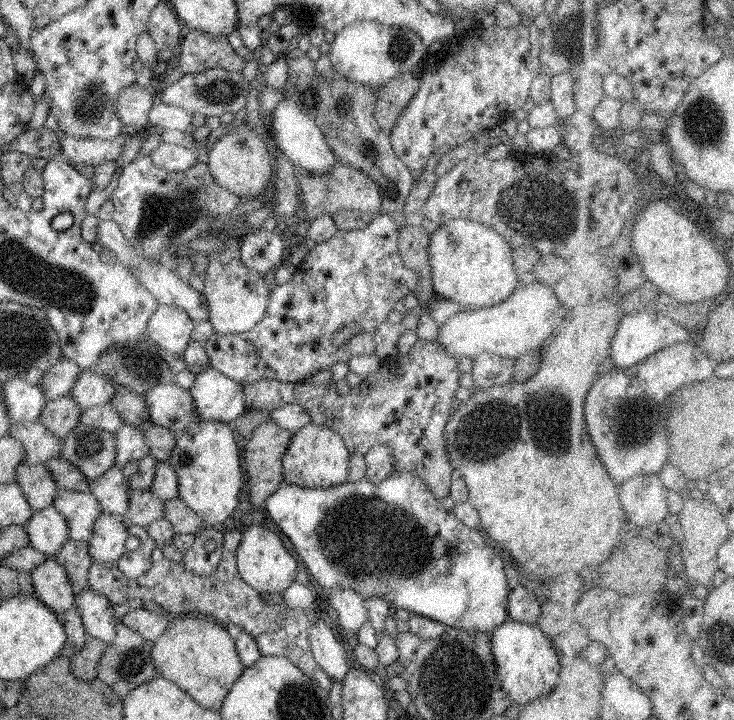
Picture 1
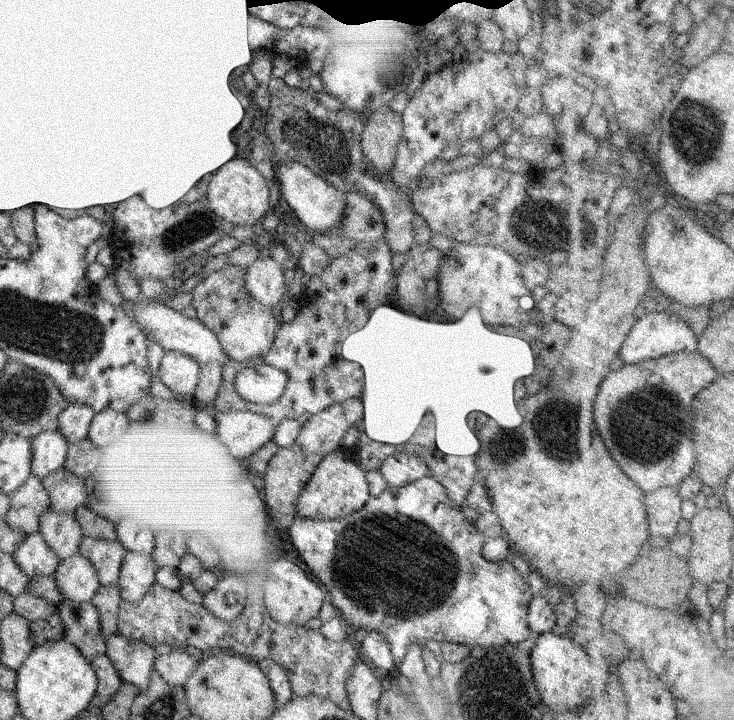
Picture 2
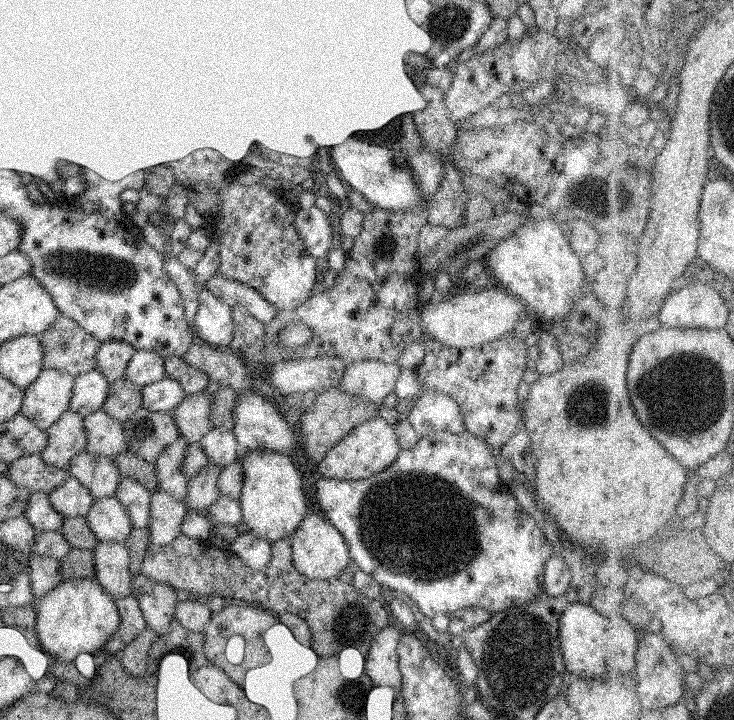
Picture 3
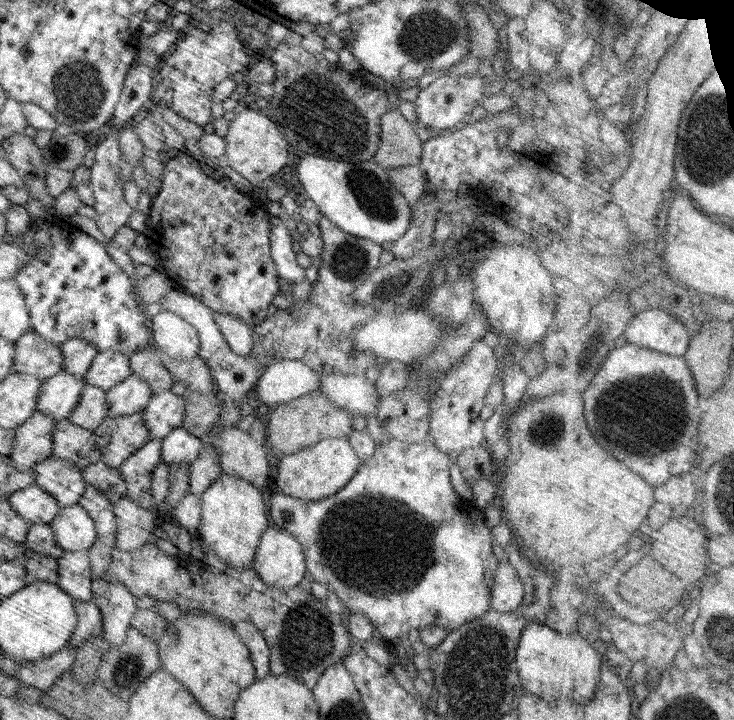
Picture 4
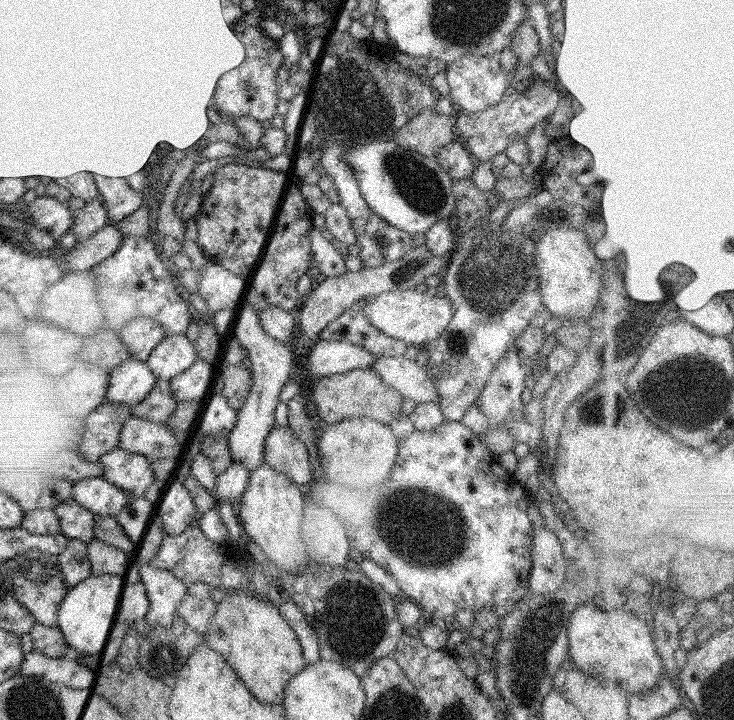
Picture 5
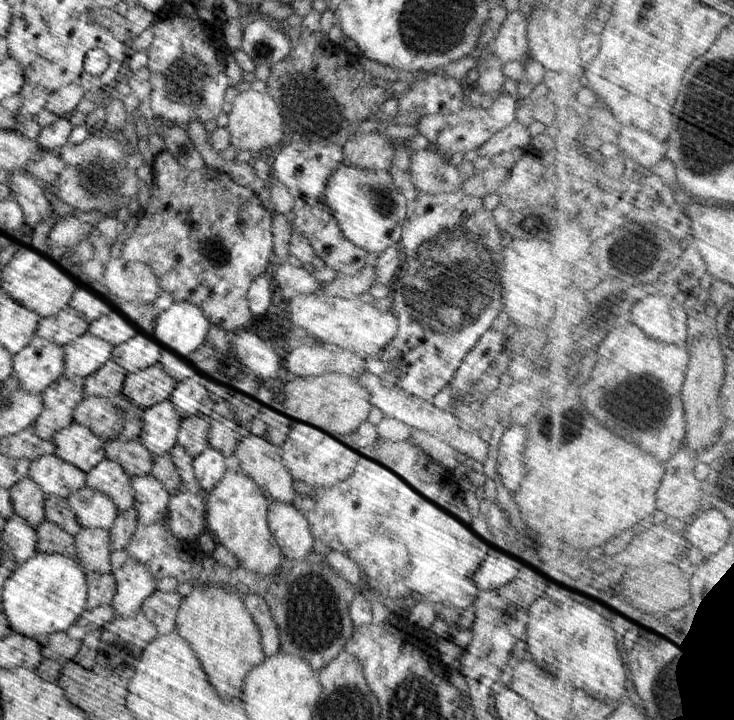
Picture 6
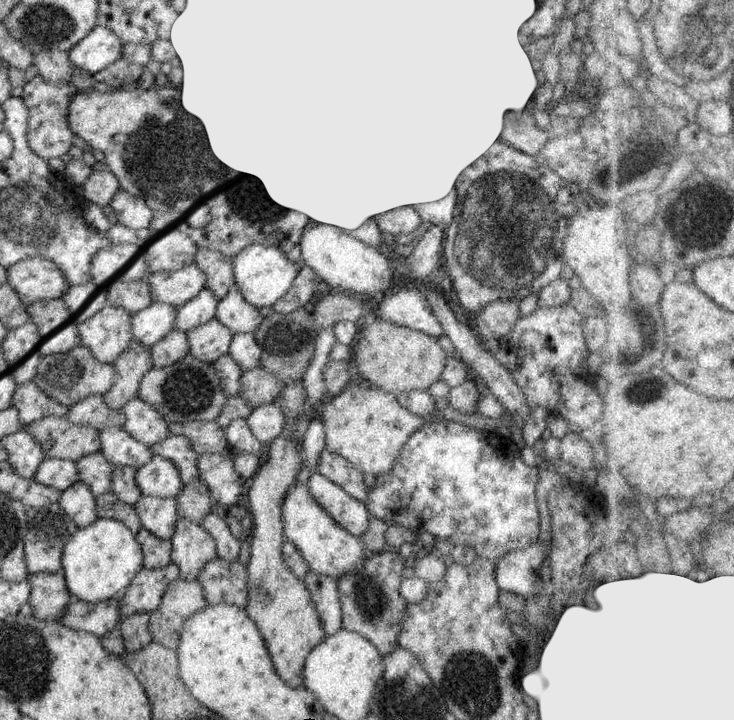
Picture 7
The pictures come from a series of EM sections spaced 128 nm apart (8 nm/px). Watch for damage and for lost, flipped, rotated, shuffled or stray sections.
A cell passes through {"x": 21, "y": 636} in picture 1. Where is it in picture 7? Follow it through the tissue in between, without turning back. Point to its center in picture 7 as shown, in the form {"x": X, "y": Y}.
{"x": 100, "y": 562}

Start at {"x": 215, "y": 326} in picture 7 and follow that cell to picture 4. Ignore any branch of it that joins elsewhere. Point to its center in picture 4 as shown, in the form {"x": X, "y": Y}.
{"x": 121, "y": 436}

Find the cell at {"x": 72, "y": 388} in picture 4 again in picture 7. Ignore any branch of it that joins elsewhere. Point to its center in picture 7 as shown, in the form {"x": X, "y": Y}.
{"x": 147, "y": 327}

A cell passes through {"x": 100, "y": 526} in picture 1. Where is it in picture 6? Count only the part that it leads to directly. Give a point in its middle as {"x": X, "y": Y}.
{"x": 152, "y": 499}

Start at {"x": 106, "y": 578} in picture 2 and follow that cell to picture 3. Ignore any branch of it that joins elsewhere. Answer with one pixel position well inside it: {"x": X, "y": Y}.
{"x": 134, "y": 496}

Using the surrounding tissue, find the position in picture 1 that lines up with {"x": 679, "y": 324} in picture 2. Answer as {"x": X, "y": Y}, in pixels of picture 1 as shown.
{"x": 678, "y": 322}

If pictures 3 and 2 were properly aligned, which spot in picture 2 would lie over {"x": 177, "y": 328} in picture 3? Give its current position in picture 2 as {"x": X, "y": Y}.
{"x": 146, "y": 380}

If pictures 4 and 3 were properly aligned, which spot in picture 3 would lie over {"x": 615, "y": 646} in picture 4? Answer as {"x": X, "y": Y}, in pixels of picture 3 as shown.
{"x": 664, "y": 625}

